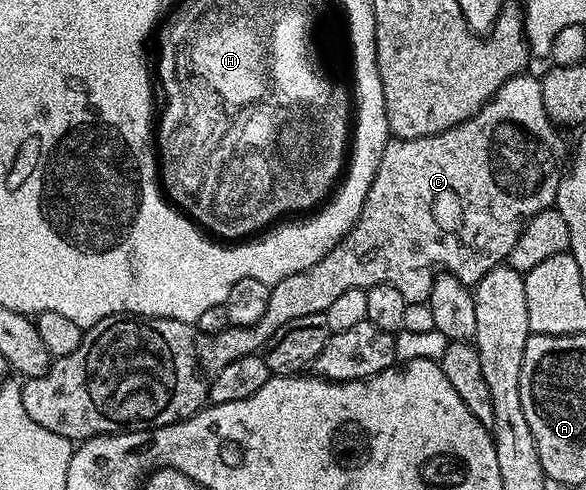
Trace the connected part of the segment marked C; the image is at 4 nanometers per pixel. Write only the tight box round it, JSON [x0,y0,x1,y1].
[23,74,569,442]

